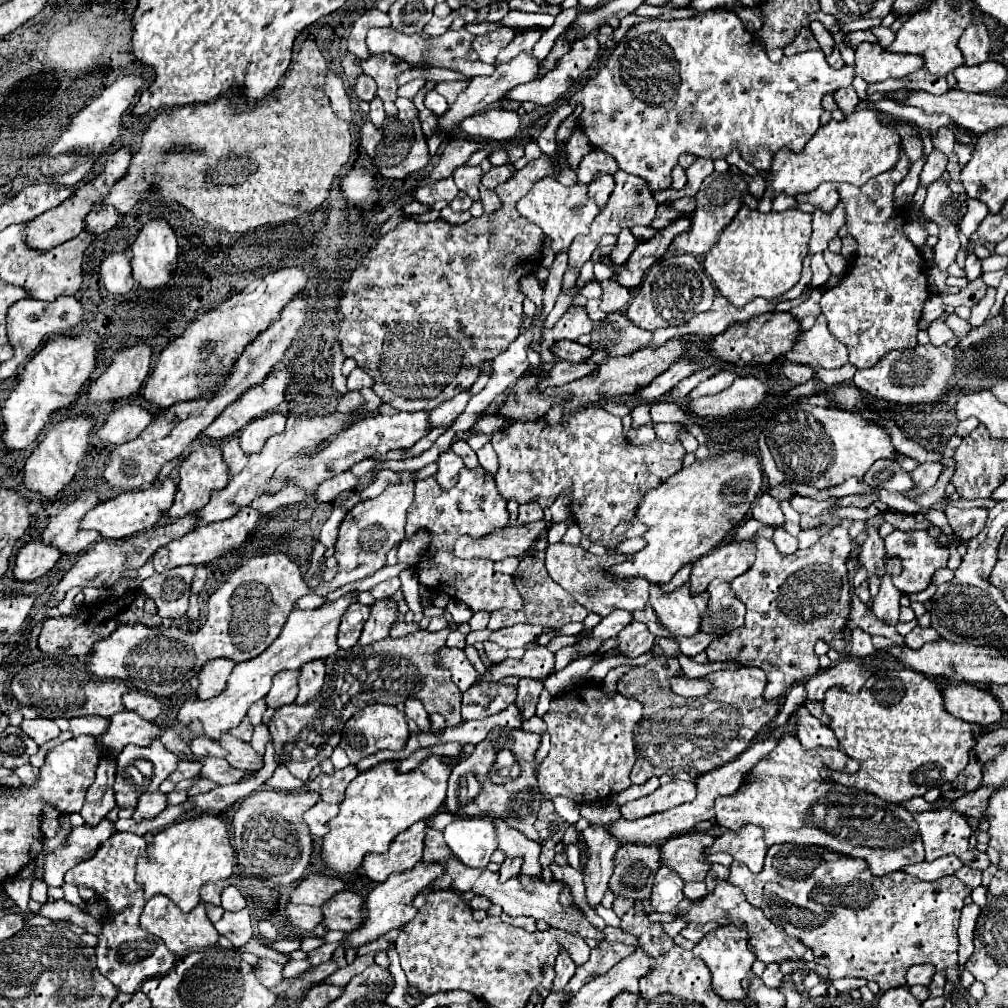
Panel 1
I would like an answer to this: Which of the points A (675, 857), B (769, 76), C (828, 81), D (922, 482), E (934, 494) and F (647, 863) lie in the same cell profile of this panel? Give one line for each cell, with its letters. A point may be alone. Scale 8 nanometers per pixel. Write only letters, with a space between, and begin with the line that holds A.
A
B C
D
E
F

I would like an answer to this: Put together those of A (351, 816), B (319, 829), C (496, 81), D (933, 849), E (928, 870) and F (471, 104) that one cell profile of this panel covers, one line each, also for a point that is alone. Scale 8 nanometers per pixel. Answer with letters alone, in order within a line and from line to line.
A
B
C F
D
E

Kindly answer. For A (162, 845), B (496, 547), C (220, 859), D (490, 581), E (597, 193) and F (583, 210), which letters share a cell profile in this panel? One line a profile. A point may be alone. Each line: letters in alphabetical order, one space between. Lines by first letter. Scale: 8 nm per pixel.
A C
B
D
E
F

